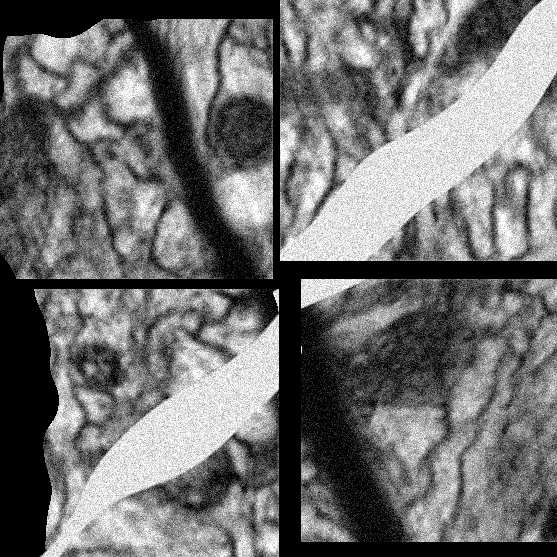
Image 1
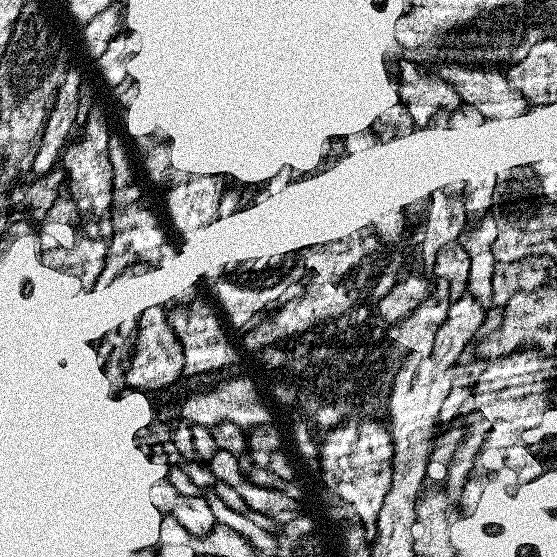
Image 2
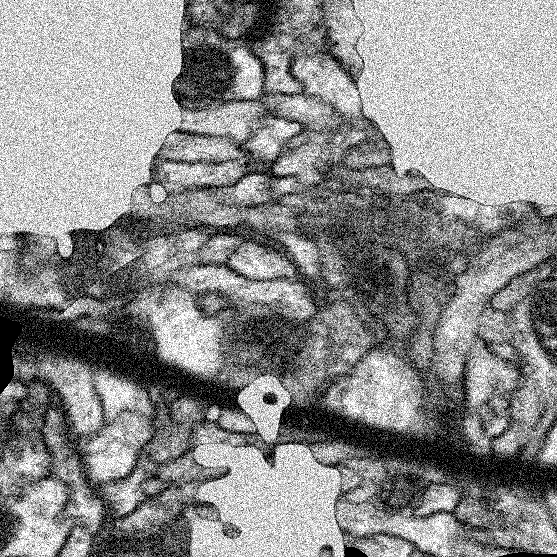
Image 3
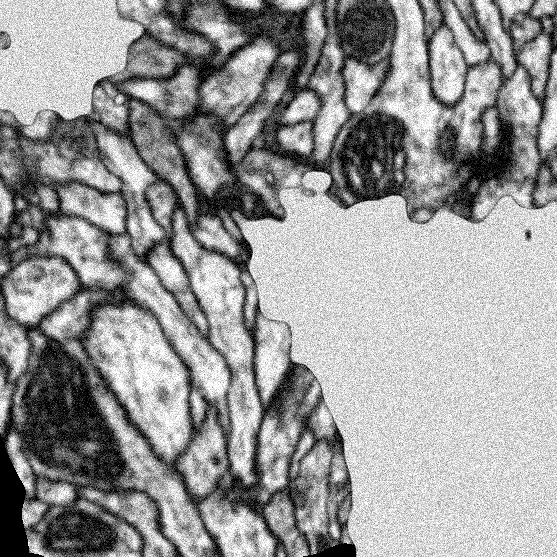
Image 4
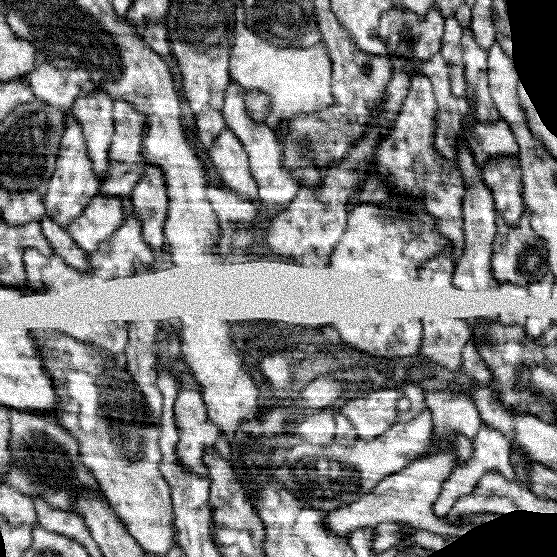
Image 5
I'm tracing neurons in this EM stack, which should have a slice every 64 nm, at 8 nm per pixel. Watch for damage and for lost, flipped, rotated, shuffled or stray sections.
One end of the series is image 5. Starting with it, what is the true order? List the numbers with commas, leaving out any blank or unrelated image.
5, 3, 1, 2, 4

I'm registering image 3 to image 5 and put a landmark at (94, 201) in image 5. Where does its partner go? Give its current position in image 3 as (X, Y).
(251, 142)

